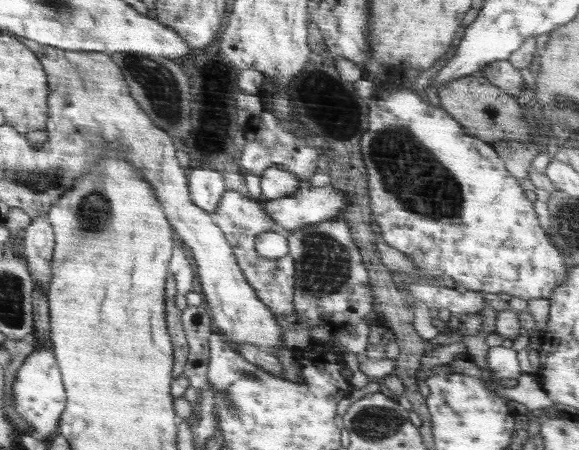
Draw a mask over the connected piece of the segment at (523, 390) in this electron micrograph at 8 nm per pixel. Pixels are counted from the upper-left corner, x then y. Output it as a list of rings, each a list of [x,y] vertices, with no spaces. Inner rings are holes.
[[[528,373],[521,374],[520,378],[517,378],[514,387],[508,388],[504,386],[500,390],[500,394],[510,401],[514,400],[524,404],[527,408],[527,413],[532,412],[534,415],[554,406],[554,403],[548,398],[540,383]]]

